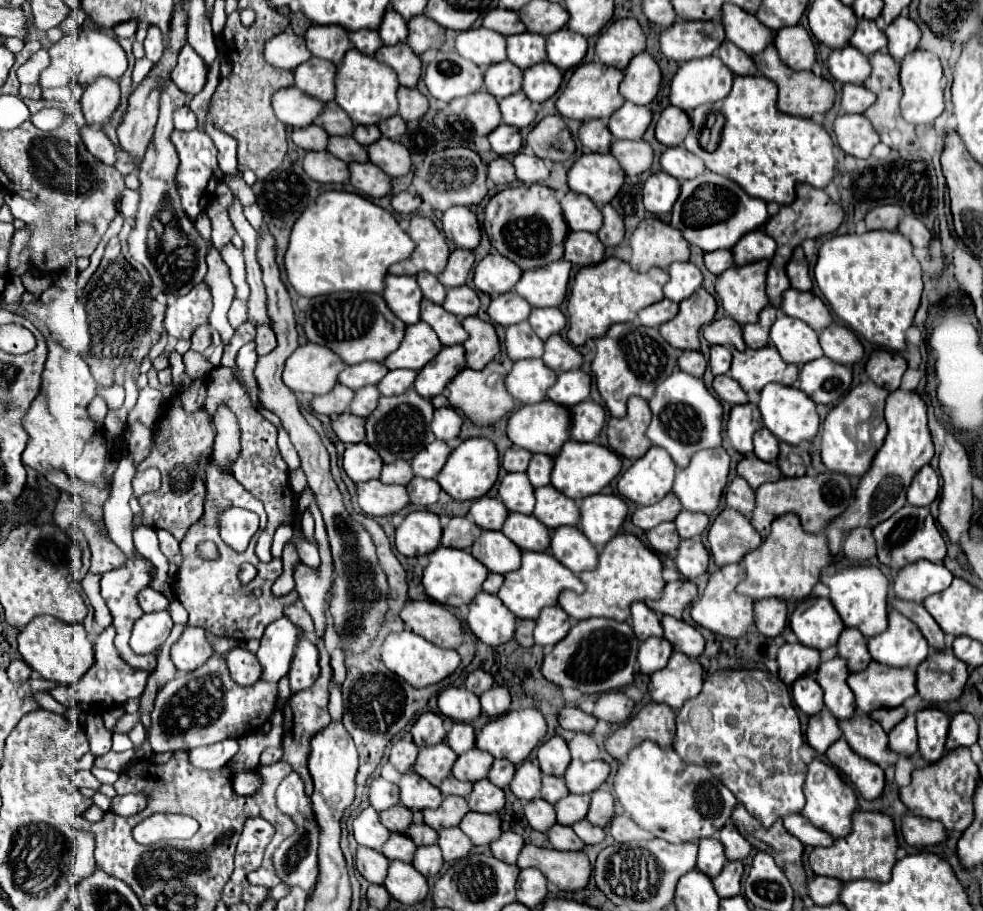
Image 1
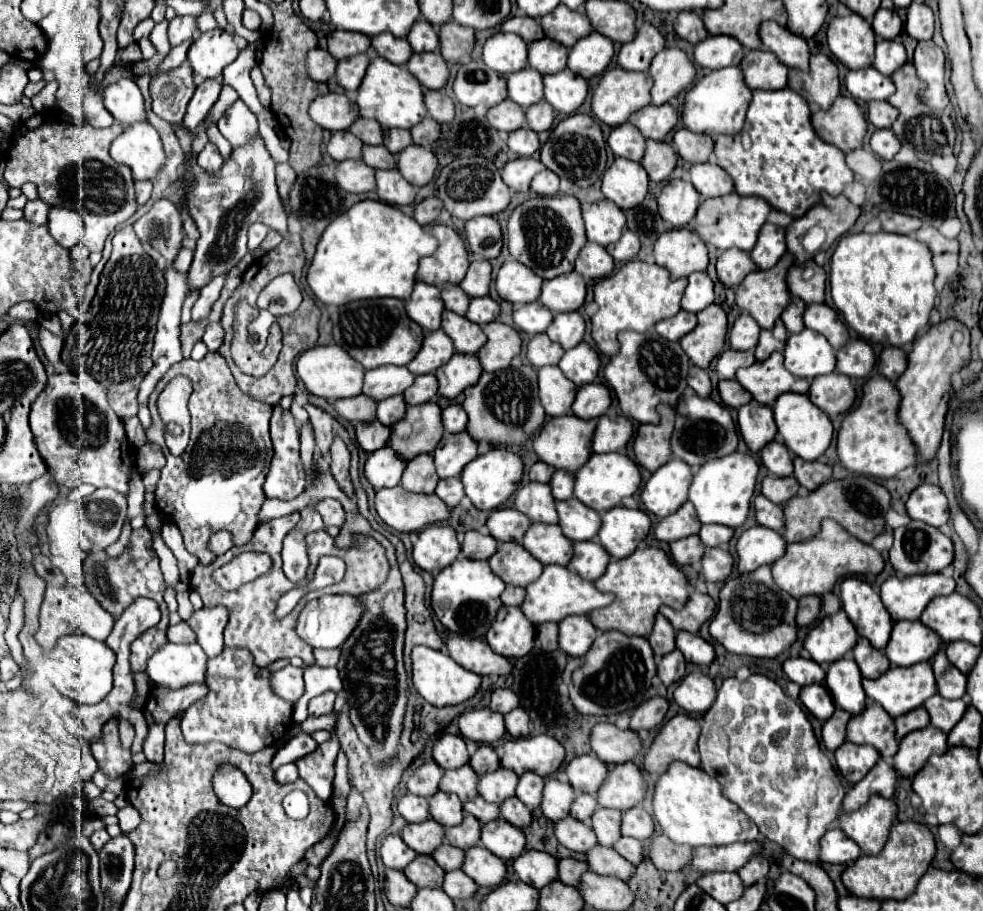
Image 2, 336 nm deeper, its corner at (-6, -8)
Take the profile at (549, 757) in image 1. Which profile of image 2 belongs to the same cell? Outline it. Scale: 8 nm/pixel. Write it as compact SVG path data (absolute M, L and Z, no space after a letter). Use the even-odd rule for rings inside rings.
M591 753L589 755L577 755L567 765L565 773L567 773L569 783L573 785L575 791L595 795L599 791L599 785L603 785L603 781L607 779L609 765L599 761L599 757L591 755Z

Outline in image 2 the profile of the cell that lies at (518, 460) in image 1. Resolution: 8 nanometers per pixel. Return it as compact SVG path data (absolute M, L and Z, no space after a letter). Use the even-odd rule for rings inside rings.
M537 461L529 471L529 479L539 481L539 483L549 483L553 473L555 473L555 467L551 467L551 465L543 463L543 461Z

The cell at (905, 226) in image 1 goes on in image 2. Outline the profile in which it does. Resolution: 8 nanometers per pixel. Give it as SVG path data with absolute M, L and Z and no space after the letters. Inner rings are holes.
M921 227L917 233L915 233L915 239L925 243L933 255L937 253L957 253L959 251L959 241L955 239L947 239L943 237L935 227Z

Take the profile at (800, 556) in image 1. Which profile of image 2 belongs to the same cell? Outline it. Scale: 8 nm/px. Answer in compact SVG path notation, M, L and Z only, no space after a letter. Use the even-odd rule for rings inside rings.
M825 519L821 525L819 535L803 541L803 543L789 543L787 553L771 565L773 569L773 579L775 583L791 593L793 597L803 597L803 595L823 595L833 589L837 579L851 577L851 575L879 575L885 567L885 561L881 553L857 537L849 535L839 523L833 519Z

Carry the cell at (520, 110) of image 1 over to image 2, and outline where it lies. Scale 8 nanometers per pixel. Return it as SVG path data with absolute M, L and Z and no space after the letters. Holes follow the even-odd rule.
M541 99L535 105L531 105L525 113L527 113L527 125L533 131L541 133L541 131L549 131L551 129L551 125L553 125L553 107L545 99Z

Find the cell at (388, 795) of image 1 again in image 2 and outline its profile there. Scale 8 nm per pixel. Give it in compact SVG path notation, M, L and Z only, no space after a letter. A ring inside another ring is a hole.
M407 793L399 801L399 813L409 821L409 823L419 823L429 819L429 801L423 797L417 797L413 793Z

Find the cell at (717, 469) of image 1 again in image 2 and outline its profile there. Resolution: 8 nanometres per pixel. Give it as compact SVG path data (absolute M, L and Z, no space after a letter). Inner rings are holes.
M731 453L723 459L707 461L697 473L689 489L689 501L695 505L701 523L719 523L727 527L739 527L745 523L751 497L755 493L759 475L759 463L749 453Z

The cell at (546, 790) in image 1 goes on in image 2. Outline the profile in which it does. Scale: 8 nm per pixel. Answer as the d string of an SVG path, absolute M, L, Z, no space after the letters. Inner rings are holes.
M577 793L577 799L571 807L571 817L579 819L579 821L589 821L591 815L595 813L595 809L599 807L597 797L595 795L587 795L587 793Z

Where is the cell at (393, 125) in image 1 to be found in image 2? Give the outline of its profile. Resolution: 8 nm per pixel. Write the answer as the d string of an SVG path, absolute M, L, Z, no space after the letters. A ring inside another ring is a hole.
M425 117L421 123L417 123L411 129L413 143L421 145L421 147L429 147L431 143L435 143L439 139L439 135L441 135L441 125L435 123L431 117Z

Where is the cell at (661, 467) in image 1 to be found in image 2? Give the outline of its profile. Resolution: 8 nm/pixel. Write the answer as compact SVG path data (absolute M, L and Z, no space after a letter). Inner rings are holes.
M671 459L669 463L665 463L651 475L641 491L645 509L657 517L675 513L687 501L691 477L691 467L685 461Z

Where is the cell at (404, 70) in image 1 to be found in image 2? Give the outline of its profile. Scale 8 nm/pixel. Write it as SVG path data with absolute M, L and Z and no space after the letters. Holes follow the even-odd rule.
M413 53L407 69L419 79L427 89L443 89L449 79L449 65L443 61L441 53Z

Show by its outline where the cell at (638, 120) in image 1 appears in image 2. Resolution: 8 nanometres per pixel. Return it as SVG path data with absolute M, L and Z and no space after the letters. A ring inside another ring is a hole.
M671 103L665 105L647 105L639 111L635 111L629 117L629 123L633 123L647 139L663 139L677 123L677 109Z

